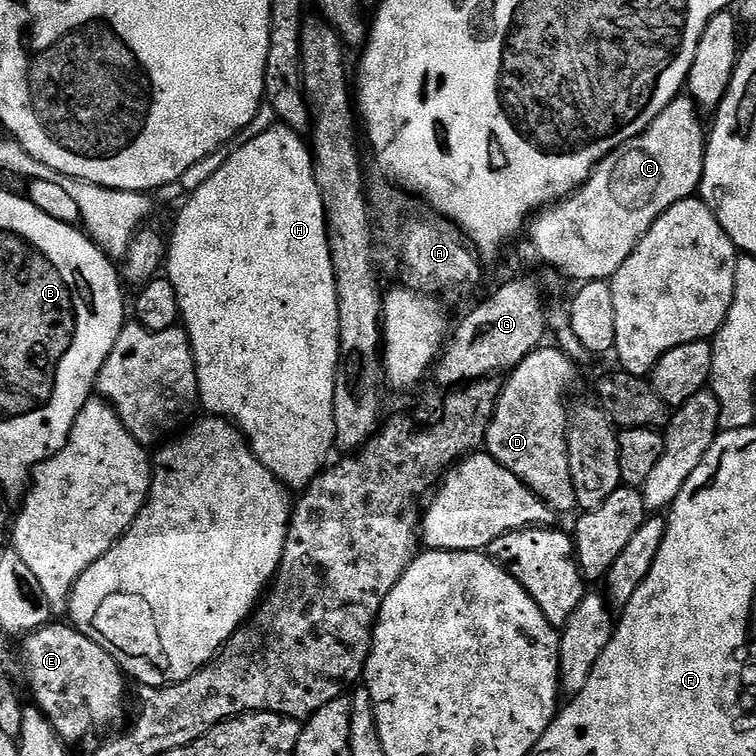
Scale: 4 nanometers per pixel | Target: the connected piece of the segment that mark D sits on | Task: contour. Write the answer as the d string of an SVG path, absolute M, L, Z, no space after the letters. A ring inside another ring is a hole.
M541 346L535 352L530 353L517 368L513 368L511 372L507 373L506 379L503 381L500 389L498 406L496 407L494 418L490 422L490 430L488 431L488 439L486 441L488 455L494 457L503 468L510 470L510 474L517 476L537 498L544 501L552 509L553 513L556 514L560 514L560 512L575 513L577 511L574 482L570 478L570 458L568 457L568 422L570 419L570 408L569 405L564 405L564 395L567 394L568 387L575 382L576 372L578 372L577 365L573 364L572 359L565 352L560 351L555 346Z

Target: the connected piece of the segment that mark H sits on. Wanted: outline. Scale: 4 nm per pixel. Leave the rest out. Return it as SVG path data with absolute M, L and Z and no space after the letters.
M283 126L275 127L258 133L241 148L233 147L233 152L193 190L192 197L181 206L180 213L176 216L176 225L172 228L172 236L170 232L170 239L166 244L166 278L174 286L174 294L178 294L180 324L190 338L203 411L205 408L205 413L231 420L244 433L245 440L252 447L252 453L262 462L262 466L269 468L280 479L281 484L289 489L303 490L312 483L315 476L325 471L324 462L334 452L336 443L334 378L340 353L338 294L330 258L324 203L314 174L309 141L299 132Z

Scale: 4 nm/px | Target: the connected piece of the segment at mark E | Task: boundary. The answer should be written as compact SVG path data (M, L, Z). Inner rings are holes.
M49 622L42 628L35 628L19 641L20 664L24 667L24 680L28 683L28 692L32 695L31 703L39 708L40 713L54 726L61 740L71 742L80 740L91 728L108 728L124 716L124 680L126 674L120 669L120 663L98 642L86 638L71 623L56 624Z

